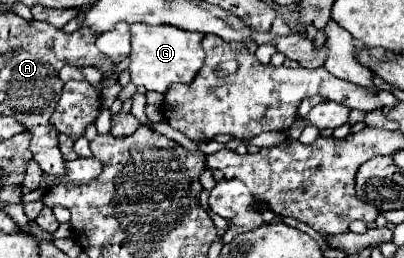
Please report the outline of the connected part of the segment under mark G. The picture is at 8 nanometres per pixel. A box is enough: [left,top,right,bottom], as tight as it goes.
[131,23,205,91]

